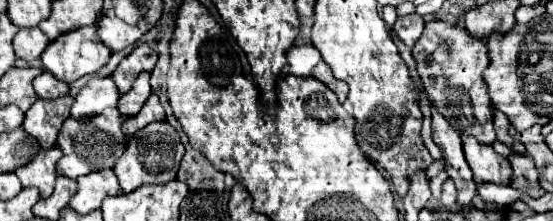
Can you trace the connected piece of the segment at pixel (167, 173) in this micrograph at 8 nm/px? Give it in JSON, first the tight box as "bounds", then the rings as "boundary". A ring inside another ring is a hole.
{"bounds":[113,121,185,193],"boundary":[[[167,121],[151,123],[151,125],[143,127],[141,131],[137,131],[129,139],[127,149],[123,151],[123,155],[119,157],[119,161],[113,167],[123,193],[131,193],[141,185],[161,185],[161,183],[175,181],[183,151],[185,151],[185,147],[179,141],[177,131]]]}

